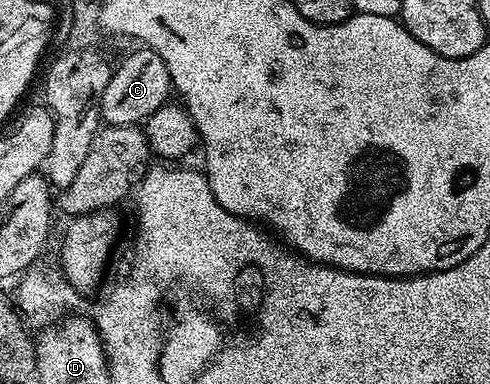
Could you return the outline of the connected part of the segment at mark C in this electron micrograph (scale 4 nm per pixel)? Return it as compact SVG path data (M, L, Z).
M139 47L120 65L116 64L111 71L111 78L99 100L99 116L103 125L139 125L153 116L161 106L168 104L172 96L173 86L169 67L165 67L165 59L152 49Z

